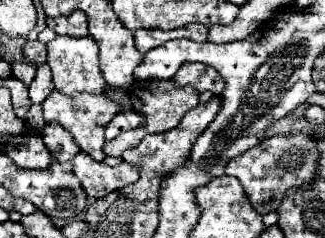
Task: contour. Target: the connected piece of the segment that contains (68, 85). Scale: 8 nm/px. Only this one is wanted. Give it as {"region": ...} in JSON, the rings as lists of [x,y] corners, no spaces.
{"region":[[[91,35],[81,39],[55,37],[47,43],[47,63],[53,71],[55,87],[69,97],[75,97],[79,93],[101,93],[101,89],[107,85],[99,71],[99,45]]]}

